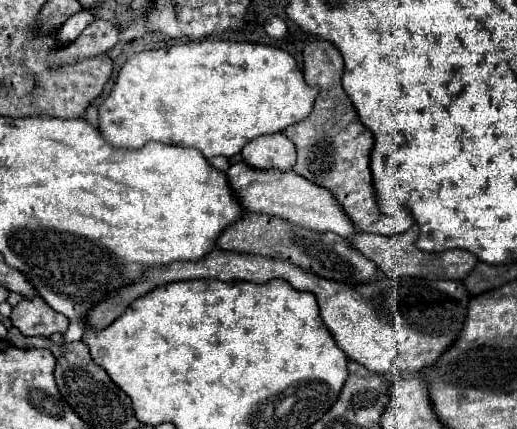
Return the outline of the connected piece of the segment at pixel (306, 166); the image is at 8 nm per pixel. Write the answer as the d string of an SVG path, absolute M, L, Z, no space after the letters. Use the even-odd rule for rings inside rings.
M315 40L305 48L303 58L305 58L305 82L311 86L319 84L321 92L317 96L315 110L311 112L311 116L291 124L285 130L285 136L297 148L297 162L293 166L293 172L319 184L321 188L327 188L339 200L339 204L347 208L347 214L351 216L351 220L355 220L355 226L361 232L373 232L385 236L405 232L407 228L413 226L413 216L407 210L387 216L379 212L375 204L373 180L369 172L373 134L359 122L351 100L341 88L341 76L343 76L341 54L331 42Z

